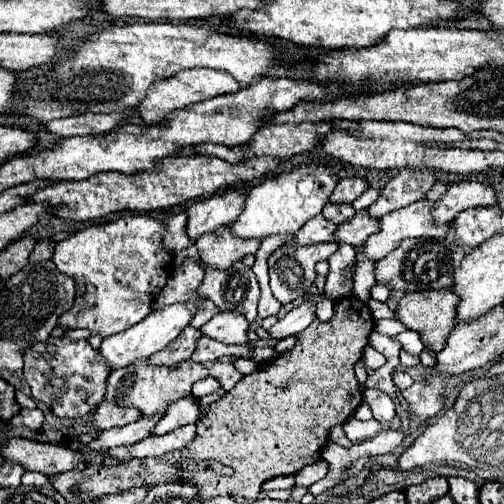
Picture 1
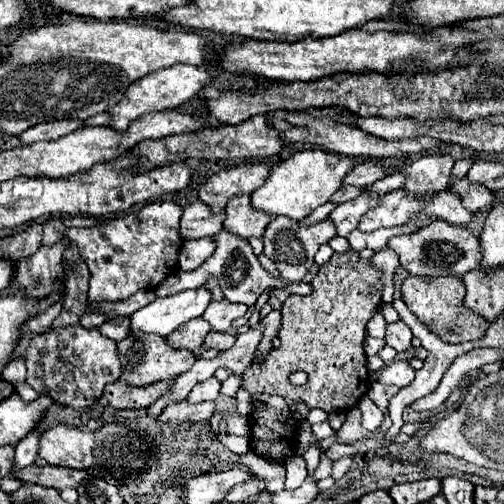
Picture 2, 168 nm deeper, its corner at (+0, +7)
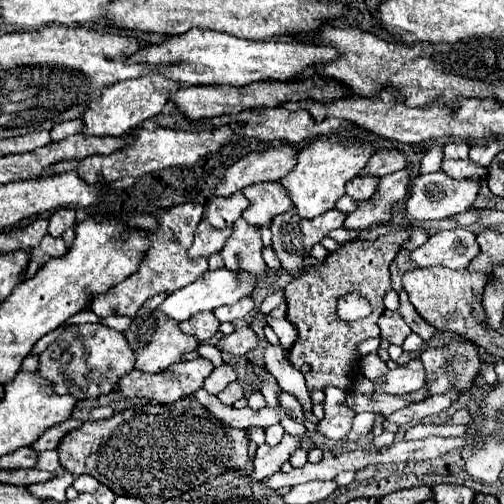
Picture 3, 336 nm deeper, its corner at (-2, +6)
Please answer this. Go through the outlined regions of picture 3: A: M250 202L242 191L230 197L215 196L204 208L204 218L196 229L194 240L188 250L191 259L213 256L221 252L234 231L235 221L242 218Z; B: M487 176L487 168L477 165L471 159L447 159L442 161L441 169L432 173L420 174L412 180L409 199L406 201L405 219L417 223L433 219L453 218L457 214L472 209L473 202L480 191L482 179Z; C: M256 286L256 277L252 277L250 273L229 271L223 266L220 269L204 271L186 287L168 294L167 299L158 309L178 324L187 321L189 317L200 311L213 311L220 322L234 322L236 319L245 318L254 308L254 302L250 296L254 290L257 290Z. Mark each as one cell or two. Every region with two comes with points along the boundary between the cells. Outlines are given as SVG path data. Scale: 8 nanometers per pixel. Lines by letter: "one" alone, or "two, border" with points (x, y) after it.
A: two, border (204, 217), (216, 228), (221, 228), (228, 224), (233, 226)
B: two, border (439, 170), (444, 171), (453, 178), (482, 178)
C: two, border (249, 296), (230, 304), (212, 310)

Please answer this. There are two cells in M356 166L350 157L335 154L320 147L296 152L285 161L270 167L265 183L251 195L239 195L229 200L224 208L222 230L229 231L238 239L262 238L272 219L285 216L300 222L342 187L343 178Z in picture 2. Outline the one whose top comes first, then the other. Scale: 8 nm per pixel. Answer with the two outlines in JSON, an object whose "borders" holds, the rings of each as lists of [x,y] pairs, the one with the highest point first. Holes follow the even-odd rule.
{"borders":[[[[320,147],[297,151],[285,161],[270,167],[265,183],[250,195],[253,209],[272,218],[285,216],[300,222],[310,212],[329,201],[329,197],[342,187],[343,178],[354,166],[356,162],[350,157],[325,151]]],[[[239,195],[229,200],[224,208],[225,220],[222,230],[229,231],[238,239],[262,238],[272,217],[264,212],[254,211],[250,195]]]]}

